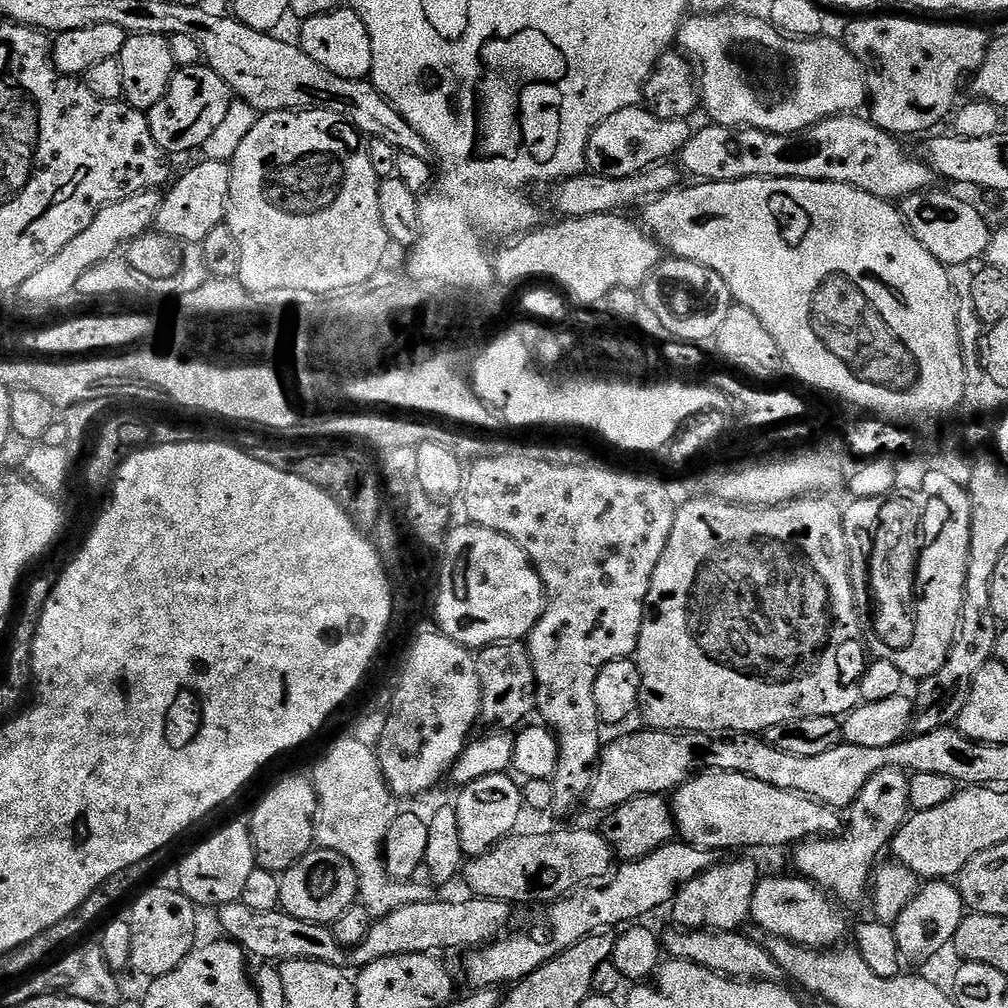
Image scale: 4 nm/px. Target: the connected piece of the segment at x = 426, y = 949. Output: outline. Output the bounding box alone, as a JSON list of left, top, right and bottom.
[218,898,513,970]

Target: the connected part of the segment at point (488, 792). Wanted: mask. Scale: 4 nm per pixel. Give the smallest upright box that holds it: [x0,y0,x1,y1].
[454,774,525,857]

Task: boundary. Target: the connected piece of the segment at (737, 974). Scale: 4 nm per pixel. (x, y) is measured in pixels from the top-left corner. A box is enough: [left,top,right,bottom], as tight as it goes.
[662,930,782,982]

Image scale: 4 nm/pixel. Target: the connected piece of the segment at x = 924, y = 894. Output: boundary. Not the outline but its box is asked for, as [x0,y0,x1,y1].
[892,880,965,966]

